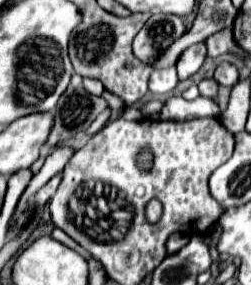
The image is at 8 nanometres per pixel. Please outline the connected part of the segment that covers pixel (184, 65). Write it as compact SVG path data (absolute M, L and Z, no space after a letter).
M197 43L197 45L191 45L189 49L185 49L177 61L177 75L179 75L179 81L185 81L189 79L193 73L197 73L197 69L203 65L203 59L207 55L207 49L205 49L205 43Z

